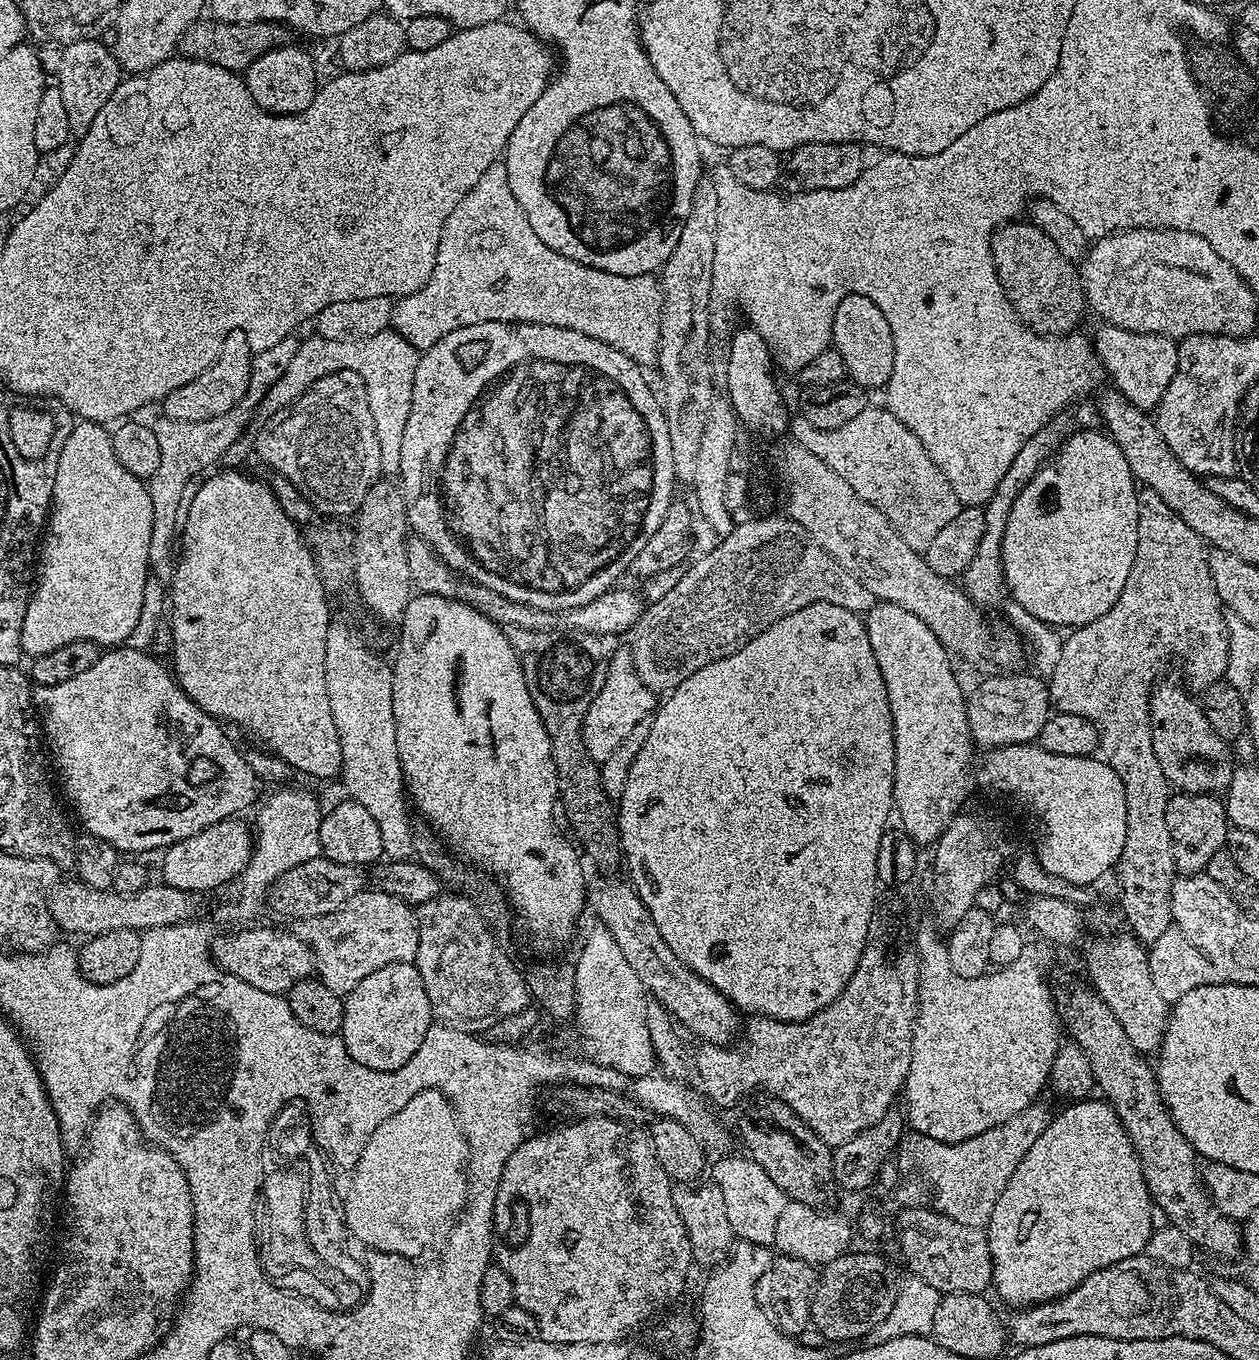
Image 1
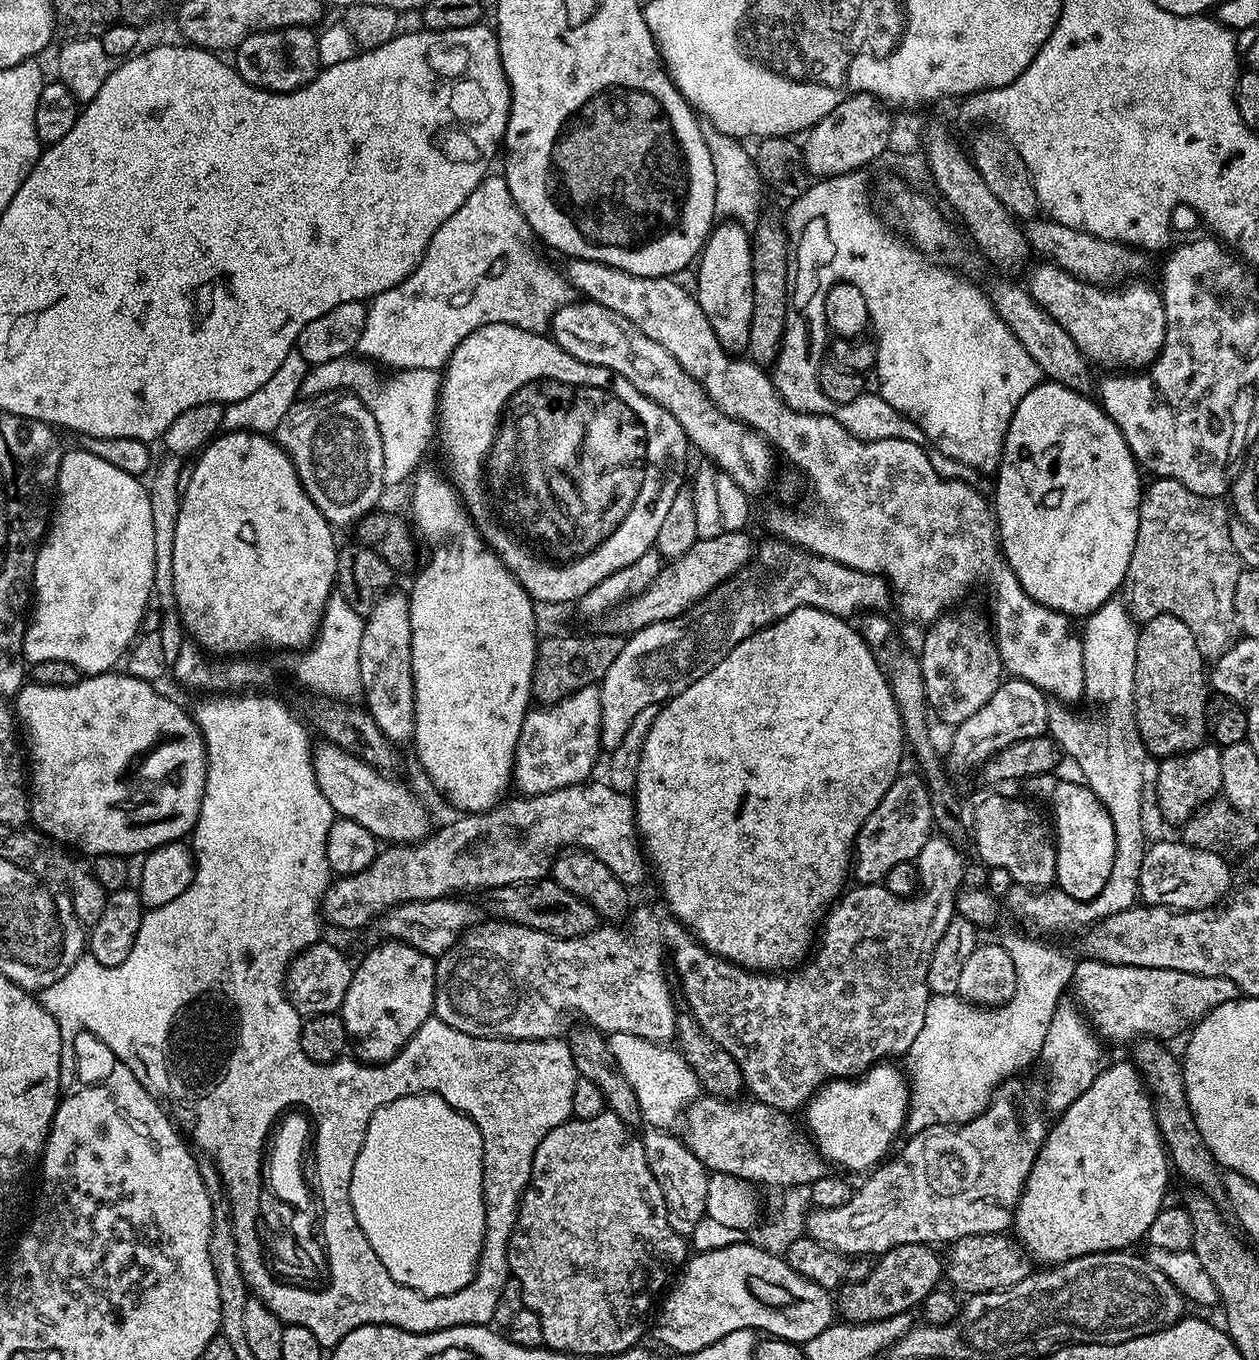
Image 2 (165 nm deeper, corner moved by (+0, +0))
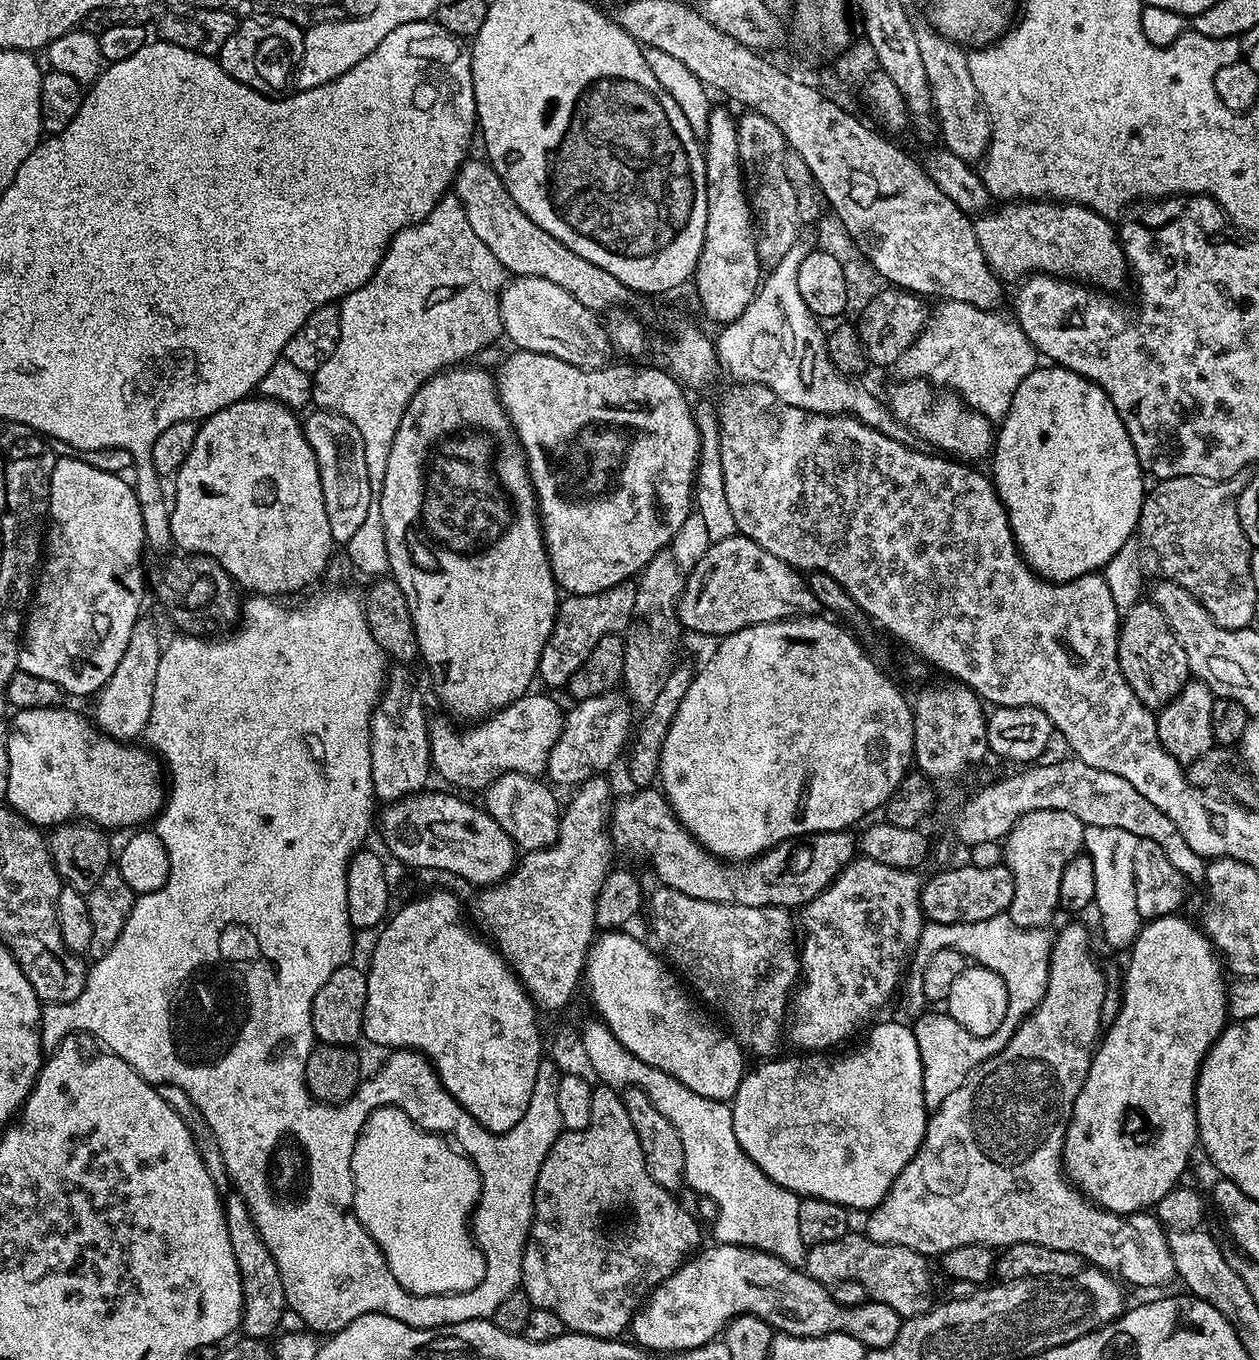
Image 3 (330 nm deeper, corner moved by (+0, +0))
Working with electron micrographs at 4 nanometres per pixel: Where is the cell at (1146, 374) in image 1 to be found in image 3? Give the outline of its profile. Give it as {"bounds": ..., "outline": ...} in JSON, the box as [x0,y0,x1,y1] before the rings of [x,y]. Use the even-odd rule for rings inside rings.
{"bounds":[975,199,1130,294],"outline":[[[1025,199],[1023,202],[1008,202],[1003,205],[1004,208],[1001,212],[995,212],[995,210],[989,210],[979,217],[975,221],[976,225],[976,237],[978,238],[978,246],[982,248],[982,254],[986,258],[986,262],[992,267],[993,272],[1000,277],[1001,281],[1009,282],[1015,276],[1019,278],[1027,277],[1029,274],[1047,274],[1049,276],[1058,276],[1061,278],[1067,278],[1073,282],[1083,282],[1093,288],[1099,288],[1109,294],[1115,293],[1115,288],[1120,288],[1124,284],[1124,279],[1129,279],[1130,269],[1128,267],[1128,260],[1124,256],[1124,248],[1121,246],[1118,239],[1117,229],[1112,228],[1112,224],[1107,220],[1107,215],[1101,214],[1099,211],[1090,209],[1085,205],[1079,203],[1065,203],[1057,202],[1053,199]]]}

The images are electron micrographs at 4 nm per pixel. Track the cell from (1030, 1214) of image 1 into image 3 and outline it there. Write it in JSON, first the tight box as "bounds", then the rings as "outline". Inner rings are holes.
{"bounds":[1064,914,1230,1216],"outline":[[[1173,914],[1160,916],[1157,920],[1149,920],[1141,927],[1136,941],[1132,944],[1128,956],[1128,968],[1122,972],[1122,991],[1120,994],[1120,1009],[1114,1019],[1107,1025],[1102,1039],[1097,1043],[1096,1051],[1092,1053],[1092,1065],[1086,1074],[1086,1082],[1074,1102],[1072,1117],[1064,1135],[1064,1171],[1069,1180],[1092,1201],[1105,1208],[1107,1212],[1117,1212],[1128,1216],[1132,1212],[1143,1212],[1155,1209],[1156,1203],[1170,1190],[1181,1183],[1180,1175],[1188,1168],[1188,1159],[1192,1151],[1198,1148],[1198,1133],[1196,1130],[1196,1075],[1200,1072],[1202,1062],[1214,1042],[1224,1033],[1230,1020],[1230,997],[1228,988],[1224,985],[1226,968],[1220,959],[1220,953],[1212,945],[1212,941],[1204,933],[1203,927],[1183,920],[1183,915]]]}

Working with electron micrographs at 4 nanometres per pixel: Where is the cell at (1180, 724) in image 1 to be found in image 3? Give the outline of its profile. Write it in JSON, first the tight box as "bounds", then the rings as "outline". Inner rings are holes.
{"bounds":[1116,602,1190,710],"outline":[[[1141,602],[1123,613],[1118,628],[1116,657],[1130,690],[1134,690],[1140,701],[1153,710],[1165,708],[1190,679],[1182,642],[1178,642],[1174,630],[1170,630],[1162,610],[1151,602]]]}

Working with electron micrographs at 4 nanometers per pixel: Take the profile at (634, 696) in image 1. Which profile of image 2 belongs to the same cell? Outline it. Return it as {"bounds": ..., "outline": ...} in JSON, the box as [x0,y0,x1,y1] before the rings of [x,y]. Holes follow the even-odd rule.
{"bounds":[512,687,602,797],"outline":[[[599,687],[583,688],[570,694],[557,704],[536,706],[529,711],[522,722],[522,734],[518,738],[516,757],[512,763],[512,778],[517,793],[525,797],[546,794],[554,790],[562,790],[566,786],[585,783],[588,776],[596,768],[596,759],[602,756],[600,746],[600,723],[602,722],[602,702]]]}

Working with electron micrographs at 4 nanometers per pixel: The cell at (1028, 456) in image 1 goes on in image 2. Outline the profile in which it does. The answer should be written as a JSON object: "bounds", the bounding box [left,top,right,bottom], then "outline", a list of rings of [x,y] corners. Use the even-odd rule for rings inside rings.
{"bounds":[918,614,1005,726],"outline":[[[945,614],[927,625],[925,632],[928,633],[918,647],[931,715],[949,726],[966,722],[970,714],[982,710],[982,706],[994,698],[994,690],[1000,688],[1005,675],[1000,655],[996,653],[993,633],[968,616],[952,615],[956,614]]]}

